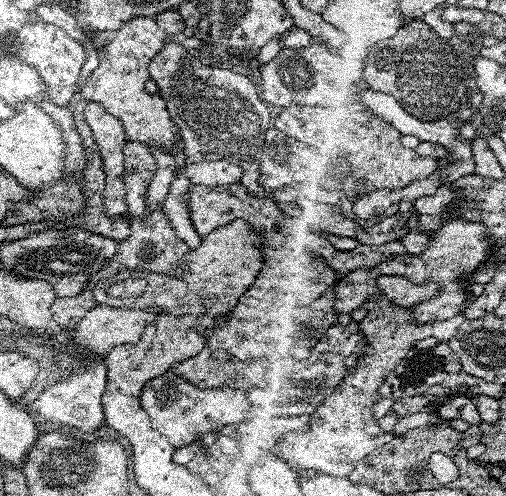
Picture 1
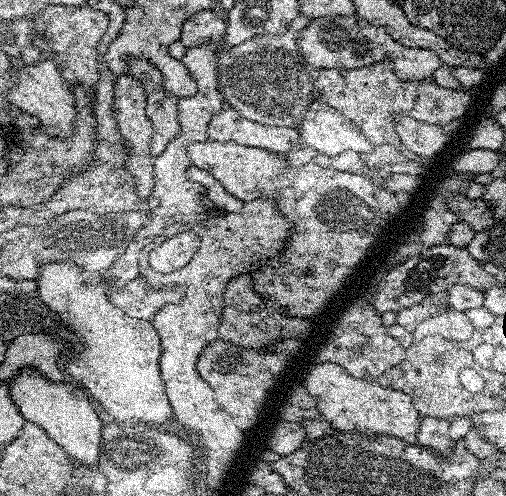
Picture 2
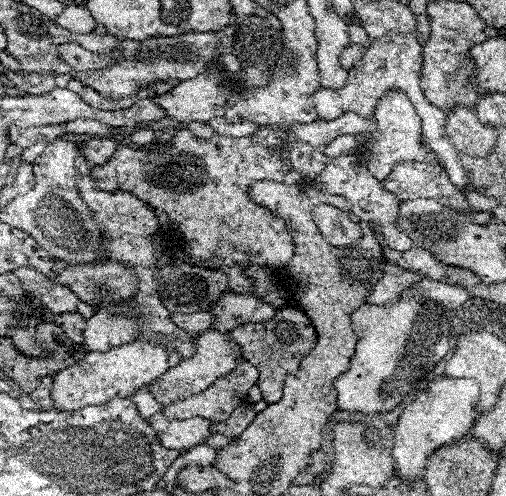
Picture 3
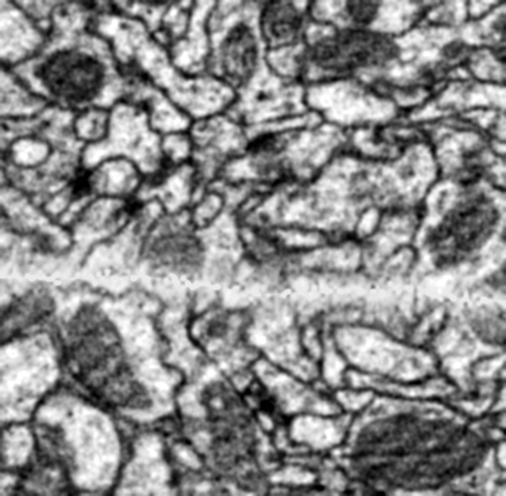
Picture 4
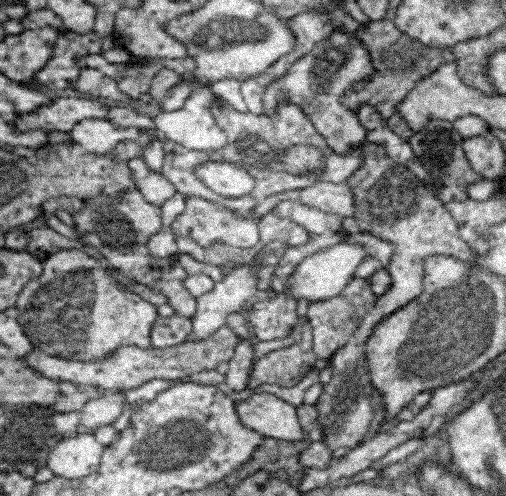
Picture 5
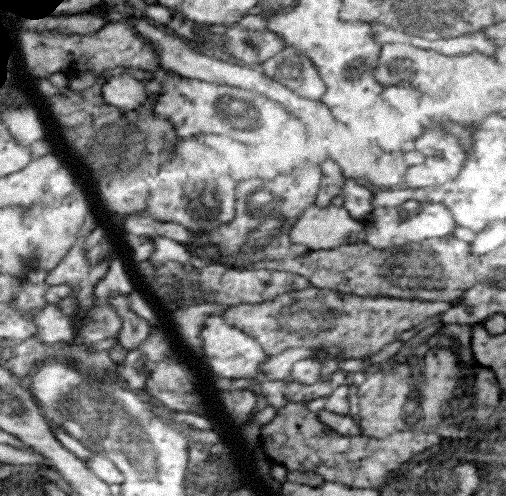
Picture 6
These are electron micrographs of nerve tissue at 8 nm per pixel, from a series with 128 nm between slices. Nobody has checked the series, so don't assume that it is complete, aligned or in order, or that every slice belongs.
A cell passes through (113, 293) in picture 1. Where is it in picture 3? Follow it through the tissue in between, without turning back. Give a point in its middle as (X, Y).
(335, 227)

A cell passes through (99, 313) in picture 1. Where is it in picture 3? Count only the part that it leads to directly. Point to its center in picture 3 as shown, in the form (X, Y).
(388, 290)

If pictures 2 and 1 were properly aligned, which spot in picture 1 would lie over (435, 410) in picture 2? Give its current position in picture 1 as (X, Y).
(400, 494)

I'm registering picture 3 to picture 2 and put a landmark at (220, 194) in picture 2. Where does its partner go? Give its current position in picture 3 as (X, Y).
(299, 169)

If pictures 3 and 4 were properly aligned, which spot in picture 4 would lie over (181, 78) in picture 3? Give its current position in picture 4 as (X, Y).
(351, 74)

